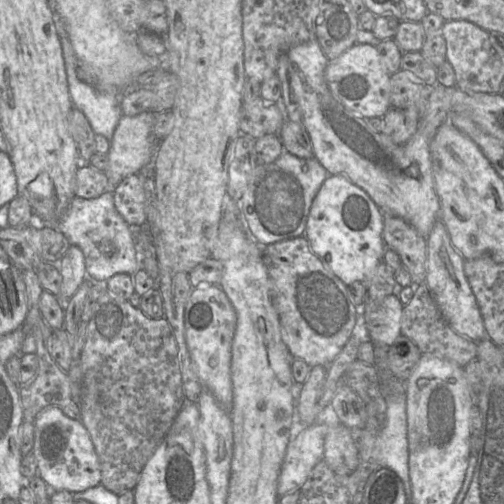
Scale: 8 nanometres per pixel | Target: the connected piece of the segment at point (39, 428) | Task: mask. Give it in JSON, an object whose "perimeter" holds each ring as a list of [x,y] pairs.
{"perimeter":[[[59,406],[47,407],[36,417],[32,452],[37,461],[38,475],[52,492],[64,490],[78,493],[101,484],[100,462],[88,430],[80,420],[66,416]]]}

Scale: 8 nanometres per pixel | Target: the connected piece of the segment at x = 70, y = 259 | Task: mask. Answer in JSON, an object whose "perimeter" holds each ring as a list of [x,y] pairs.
{"perimeter":[[[70,246],[64,257],[57,264],[62,276],[60,292],[55,295],[66,310],[70,299],[74,296],[81,284],[87,279],[85,258],[77,246]]]}

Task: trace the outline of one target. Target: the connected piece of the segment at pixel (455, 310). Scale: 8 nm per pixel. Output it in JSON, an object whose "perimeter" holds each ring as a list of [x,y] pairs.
{"perimeter":[[[441,218],[427,237],[427,276],[425,284],[449,326],[458,334],[478,342],[486,337],[479,306],[464,273],[465,259],[453,247]]]}

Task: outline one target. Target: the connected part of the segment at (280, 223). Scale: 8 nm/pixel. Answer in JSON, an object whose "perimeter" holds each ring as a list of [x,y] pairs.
{"perimeter":[[[286,151],[270,164],[260,163],[244,194],[237,200],[248,235],[262,247],[303,237],[312,202],[328,176],[316,158],[299,158]]]}

